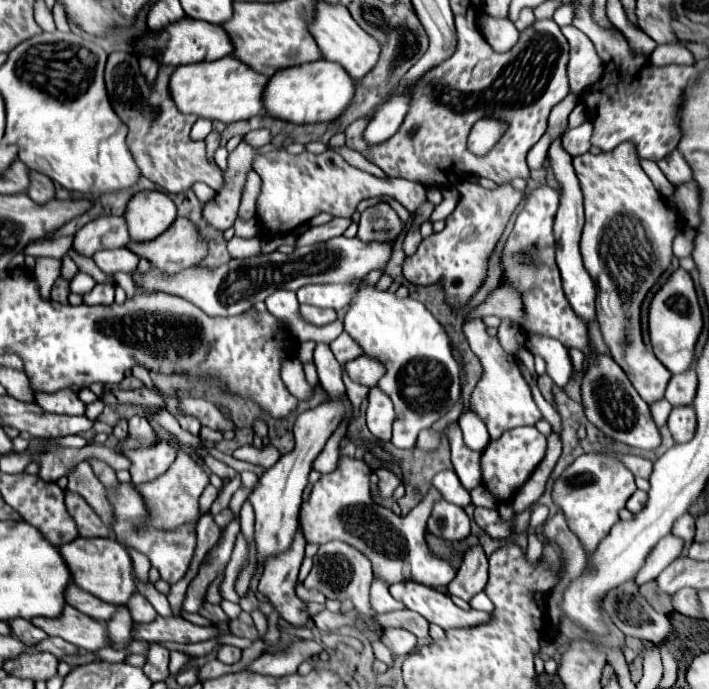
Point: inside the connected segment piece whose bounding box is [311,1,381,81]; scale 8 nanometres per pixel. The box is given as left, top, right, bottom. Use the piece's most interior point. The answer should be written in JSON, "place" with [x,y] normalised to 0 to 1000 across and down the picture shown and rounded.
{"place":[480,57]}

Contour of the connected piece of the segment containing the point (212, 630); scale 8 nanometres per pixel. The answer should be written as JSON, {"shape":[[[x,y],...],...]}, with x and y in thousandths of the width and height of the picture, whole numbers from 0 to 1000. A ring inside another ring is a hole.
{"shape":[[[224,896],[207,907],[196,907],[196,916],[190,916],[196,927],[205,930],[241,930],[241,933],[281,933],[281,930],[298,930],[309,925],[309,913],[303,907],[281,910],[258,896]]]}

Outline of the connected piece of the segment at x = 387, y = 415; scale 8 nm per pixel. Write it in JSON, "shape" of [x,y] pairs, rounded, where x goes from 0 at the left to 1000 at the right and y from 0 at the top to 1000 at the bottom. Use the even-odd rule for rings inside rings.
{"shape":[[[537,565],[520,567],[518,588],[518,620],[535,640],[551,637],[551,620],[557,611],[557,597],[551,579]]]}

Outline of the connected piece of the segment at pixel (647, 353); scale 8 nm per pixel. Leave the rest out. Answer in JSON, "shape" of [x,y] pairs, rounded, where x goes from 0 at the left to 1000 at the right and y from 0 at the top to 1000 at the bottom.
{"shape":[[[887,208],[859,222],[808,228],[808,242],[825,289],[819,370],[842,414],[842,463],[850,495],[898,570],[913,585],[921,585],[938,573],[946,541],[907,498],[904,443],[946,385],[946,358],[955,338],[961,338],[961,318],[921,271]]]}

